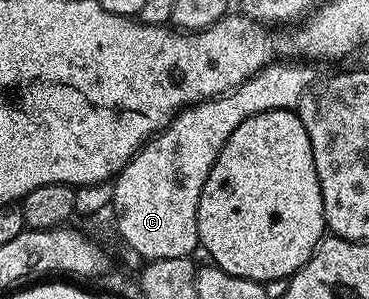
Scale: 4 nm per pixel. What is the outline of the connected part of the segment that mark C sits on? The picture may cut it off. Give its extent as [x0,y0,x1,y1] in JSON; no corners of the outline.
[111,60,315,260]

